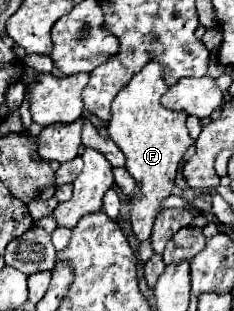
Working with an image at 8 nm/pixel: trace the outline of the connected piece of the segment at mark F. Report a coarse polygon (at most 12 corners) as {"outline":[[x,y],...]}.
{"outline":[[158,62],[112,102],[108,134],[140,190],[130,196],[138,242],[172,194],[194,144],[186,114],[160,104]]}

